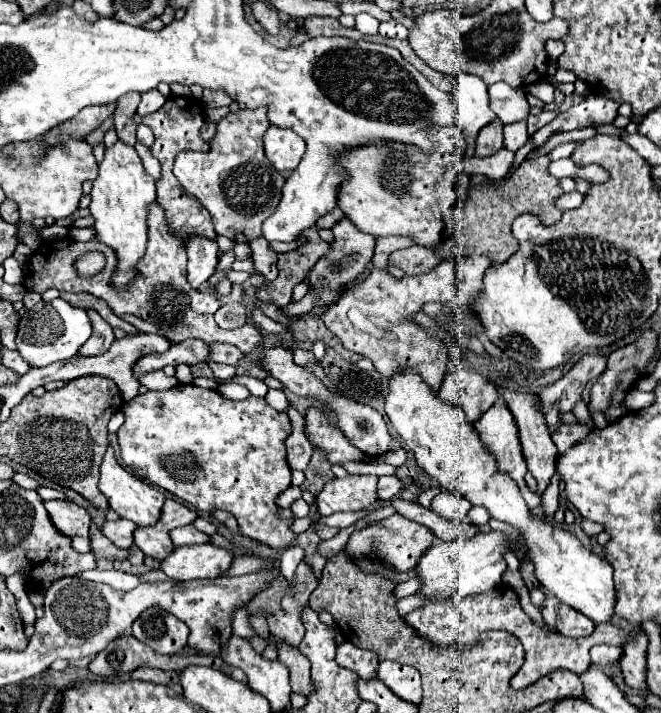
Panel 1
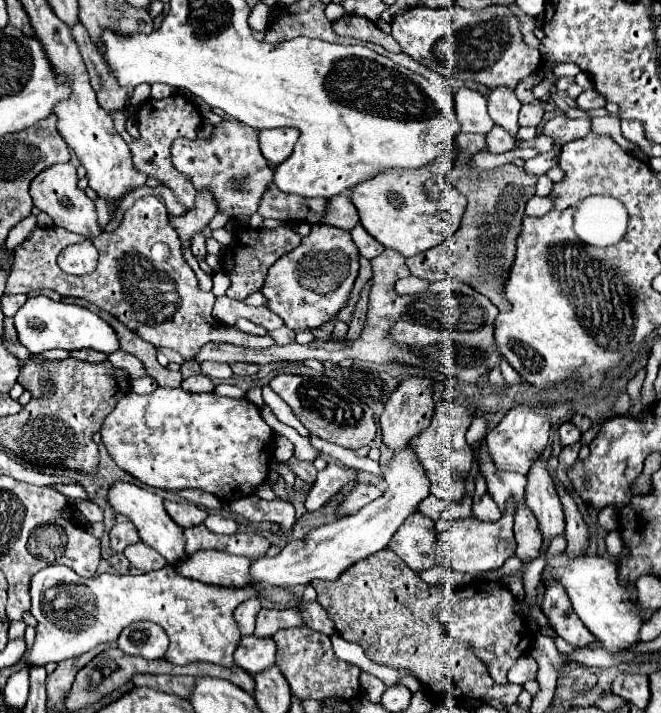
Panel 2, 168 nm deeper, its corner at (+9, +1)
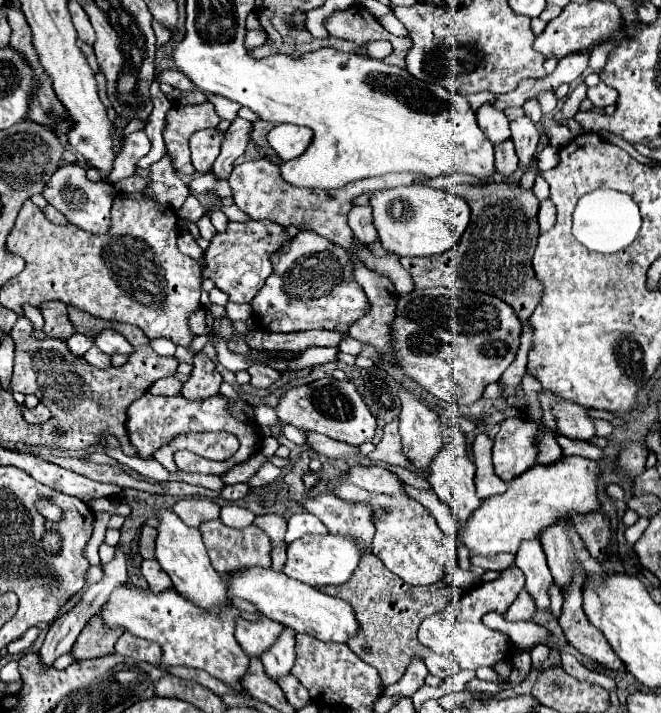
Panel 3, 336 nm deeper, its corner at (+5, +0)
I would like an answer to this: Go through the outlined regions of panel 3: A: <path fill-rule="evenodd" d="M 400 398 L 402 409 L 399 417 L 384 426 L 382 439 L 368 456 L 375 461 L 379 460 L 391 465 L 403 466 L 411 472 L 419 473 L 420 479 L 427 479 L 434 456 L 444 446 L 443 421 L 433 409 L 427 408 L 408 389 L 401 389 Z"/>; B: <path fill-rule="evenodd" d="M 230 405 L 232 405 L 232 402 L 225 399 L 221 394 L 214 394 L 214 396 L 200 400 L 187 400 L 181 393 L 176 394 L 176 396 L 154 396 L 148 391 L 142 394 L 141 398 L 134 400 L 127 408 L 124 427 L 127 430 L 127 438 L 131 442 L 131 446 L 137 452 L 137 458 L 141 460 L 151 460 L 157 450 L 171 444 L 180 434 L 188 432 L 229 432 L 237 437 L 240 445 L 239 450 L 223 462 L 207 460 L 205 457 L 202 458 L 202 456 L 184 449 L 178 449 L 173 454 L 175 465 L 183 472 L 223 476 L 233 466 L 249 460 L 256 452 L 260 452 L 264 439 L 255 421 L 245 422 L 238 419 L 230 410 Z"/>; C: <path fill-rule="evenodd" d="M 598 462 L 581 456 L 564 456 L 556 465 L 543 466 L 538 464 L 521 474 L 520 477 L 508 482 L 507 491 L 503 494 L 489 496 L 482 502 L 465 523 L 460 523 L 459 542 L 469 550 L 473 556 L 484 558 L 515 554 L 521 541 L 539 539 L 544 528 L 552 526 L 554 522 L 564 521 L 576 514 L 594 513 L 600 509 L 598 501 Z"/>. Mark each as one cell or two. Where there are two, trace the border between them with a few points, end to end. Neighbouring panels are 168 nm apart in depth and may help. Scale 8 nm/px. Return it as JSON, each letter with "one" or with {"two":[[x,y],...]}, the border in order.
{"A":{"two":[[398,417],[401,452],[404,458],[418,472]]},"B":"one","C":"one"}

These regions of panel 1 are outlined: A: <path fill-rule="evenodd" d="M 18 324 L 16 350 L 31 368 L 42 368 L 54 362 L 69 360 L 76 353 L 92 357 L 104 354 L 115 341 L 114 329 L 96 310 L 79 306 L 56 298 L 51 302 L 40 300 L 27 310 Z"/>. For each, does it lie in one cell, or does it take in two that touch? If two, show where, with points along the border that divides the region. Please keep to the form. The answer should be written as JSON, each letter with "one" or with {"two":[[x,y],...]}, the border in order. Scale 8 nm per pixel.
{"A":{"two":[[87,309],[86,312],[92,330],[90,336],[78,348],[79,352]]}}

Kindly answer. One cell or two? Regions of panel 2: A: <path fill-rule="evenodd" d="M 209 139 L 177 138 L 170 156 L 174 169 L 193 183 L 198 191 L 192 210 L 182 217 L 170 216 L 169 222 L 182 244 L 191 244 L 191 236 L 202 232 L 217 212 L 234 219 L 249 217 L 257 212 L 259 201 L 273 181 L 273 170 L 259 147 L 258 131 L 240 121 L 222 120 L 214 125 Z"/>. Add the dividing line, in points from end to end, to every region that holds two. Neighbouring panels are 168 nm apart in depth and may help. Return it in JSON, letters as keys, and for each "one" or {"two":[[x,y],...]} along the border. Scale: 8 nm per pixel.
{"A":{"two":[[198,192],[207,187],[212,192],[218,211]]}}

